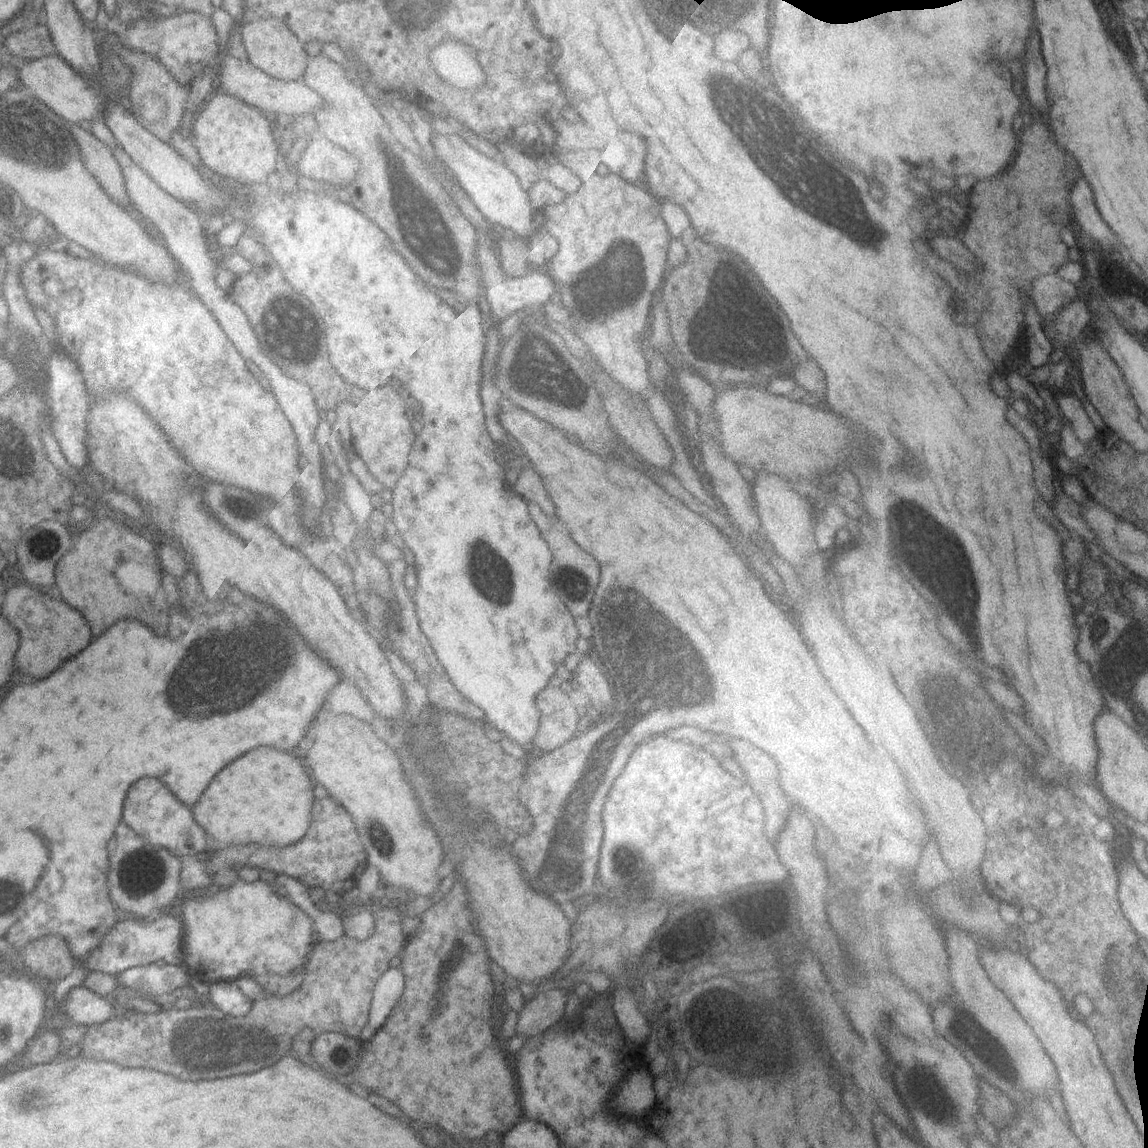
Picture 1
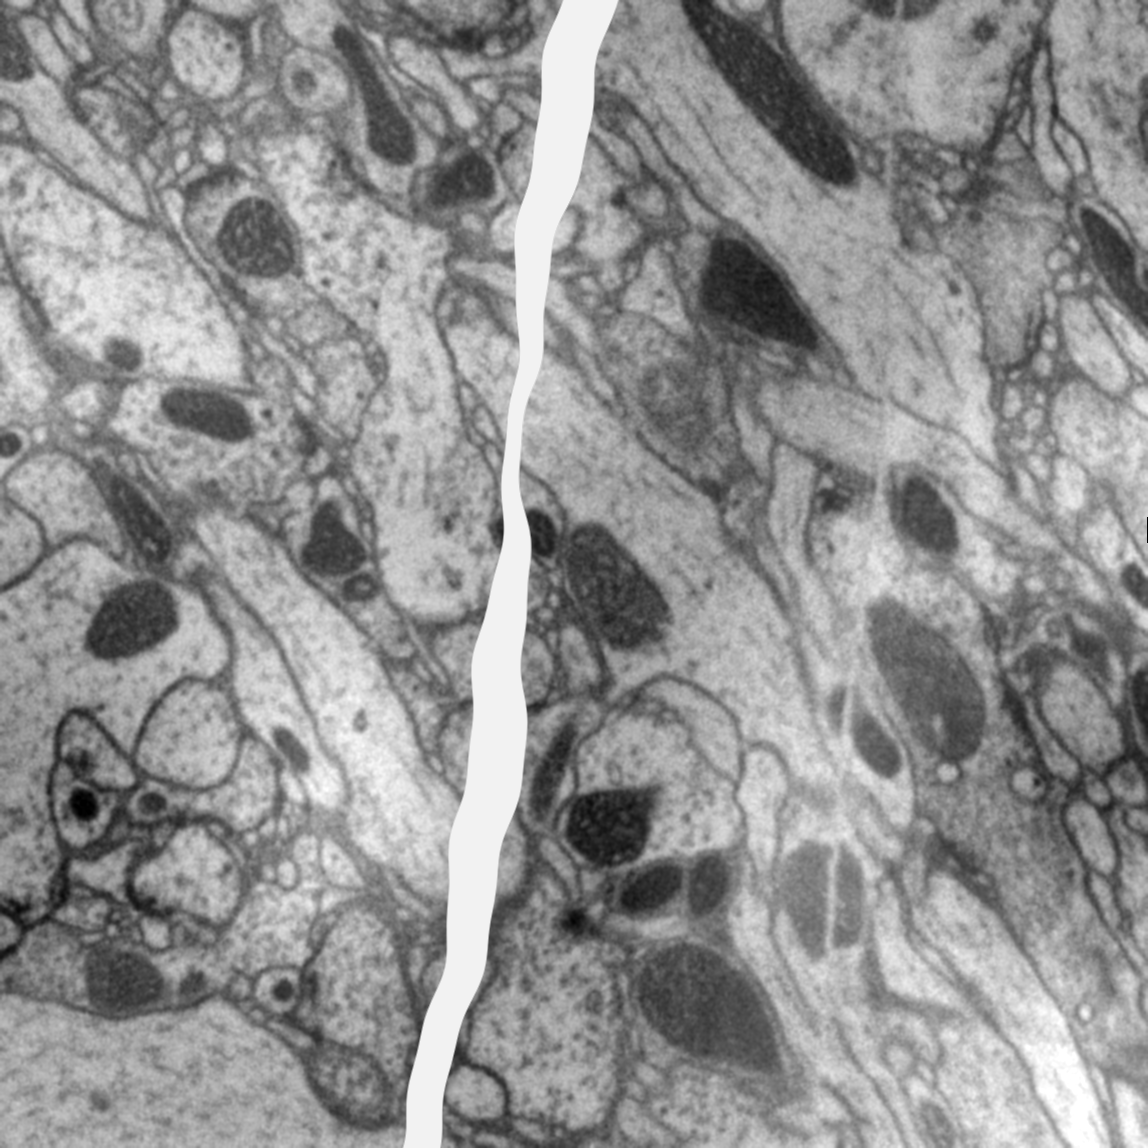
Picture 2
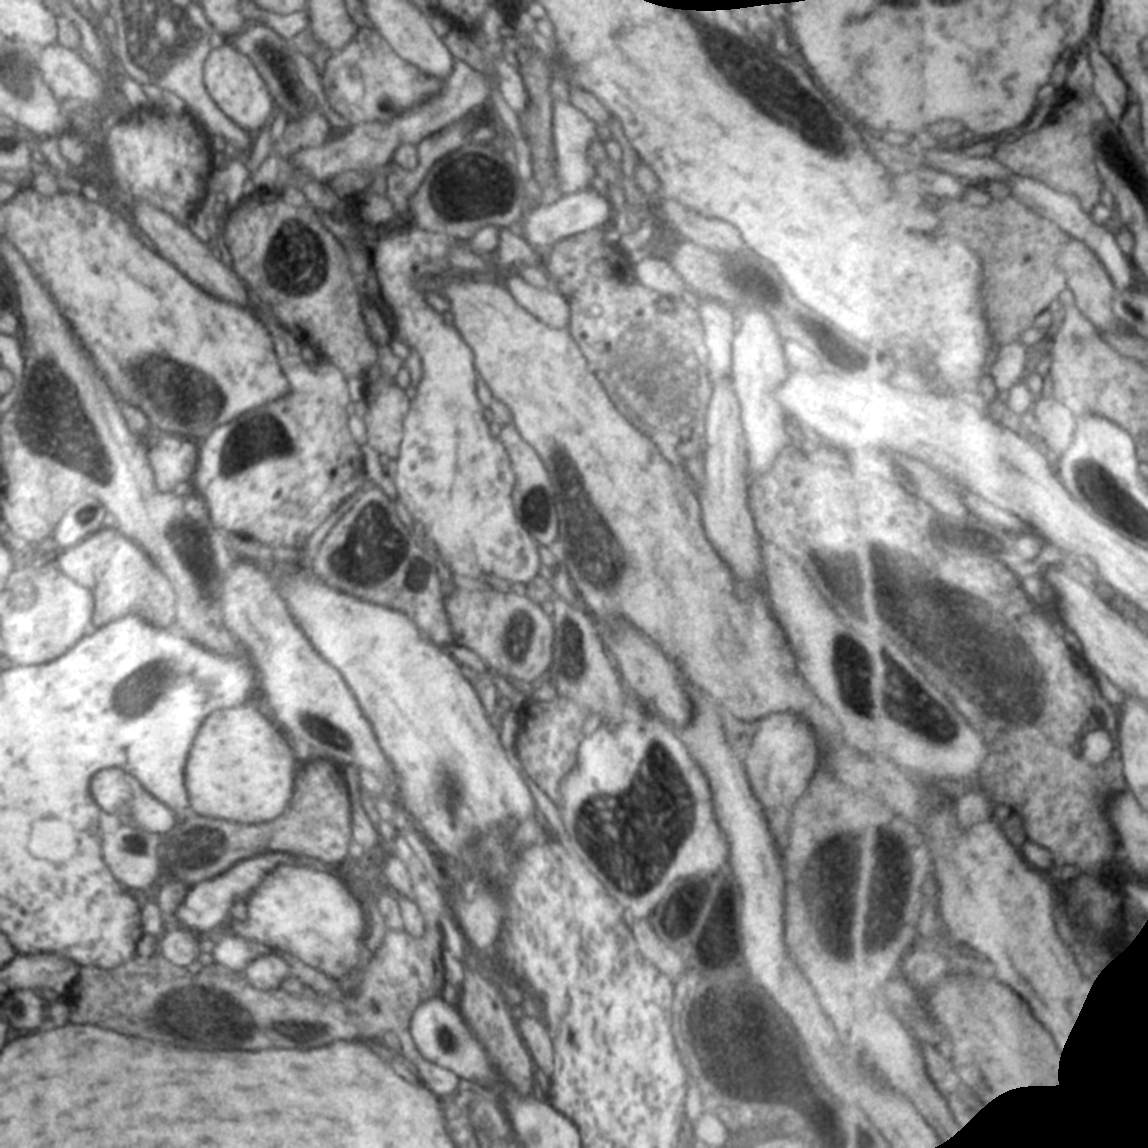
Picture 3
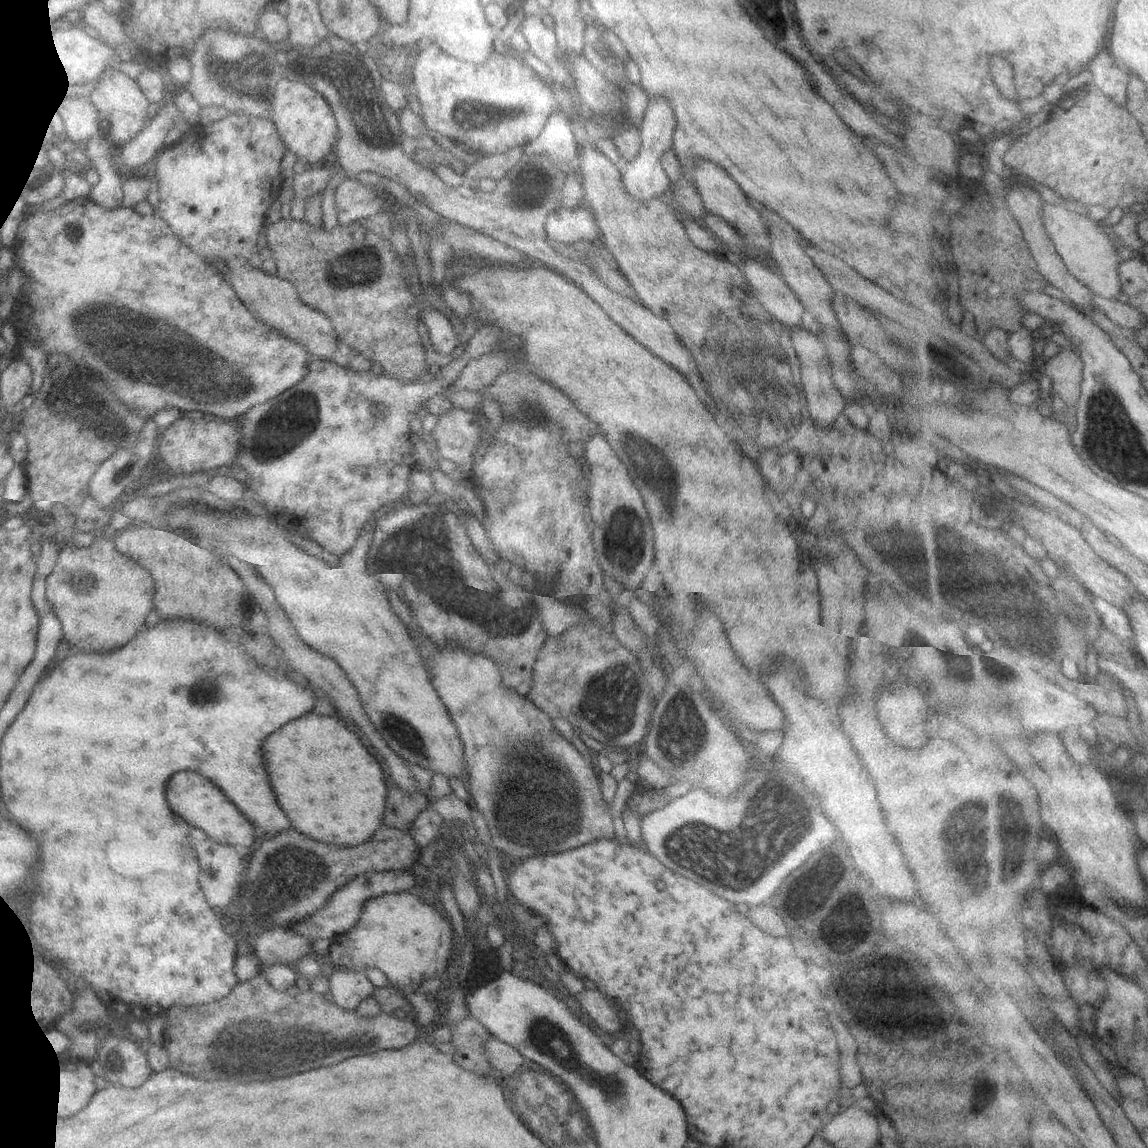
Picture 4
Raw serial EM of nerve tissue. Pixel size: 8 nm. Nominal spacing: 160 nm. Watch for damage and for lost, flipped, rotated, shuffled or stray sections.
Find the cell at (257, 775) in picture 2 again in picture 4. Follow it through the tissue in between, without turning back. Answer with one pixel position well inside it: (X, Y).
(295, 874)

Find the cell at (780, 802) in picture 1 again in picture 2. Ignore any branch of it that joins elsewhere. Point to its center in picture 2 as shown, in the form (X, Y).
(712, 728)

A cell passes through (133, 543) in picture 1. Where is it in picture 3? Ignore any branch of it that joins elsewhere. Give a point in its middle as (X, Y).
(126, 587)

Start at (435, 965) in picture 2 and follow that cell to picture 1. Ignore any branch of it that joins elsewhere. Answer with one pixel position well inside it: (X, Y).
(543, 1011)

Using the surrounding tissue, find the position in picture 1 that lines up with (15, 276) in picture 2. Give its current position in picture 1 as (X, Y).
(57, 374)

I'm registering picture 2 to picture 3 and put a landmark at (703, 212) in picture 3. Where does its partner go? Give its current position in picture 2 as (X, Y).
(710, 213)

